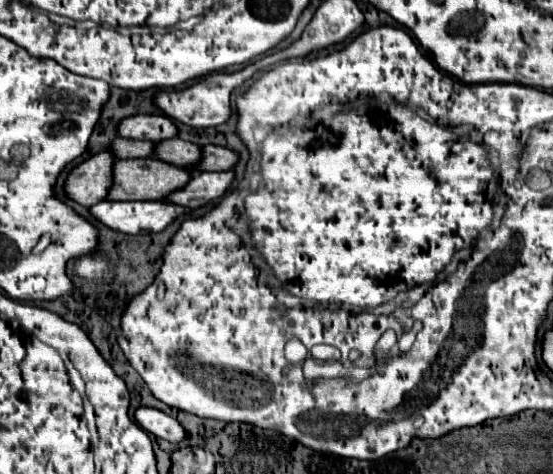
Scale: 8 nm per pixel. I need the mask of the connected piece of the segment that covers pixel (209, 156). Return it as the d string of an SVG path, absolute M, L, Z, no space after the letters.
M203 146L203 162L199 162L195 170L221 172L221 170L231 170L237 162L239 162L239 154L229 150L229 148Z

